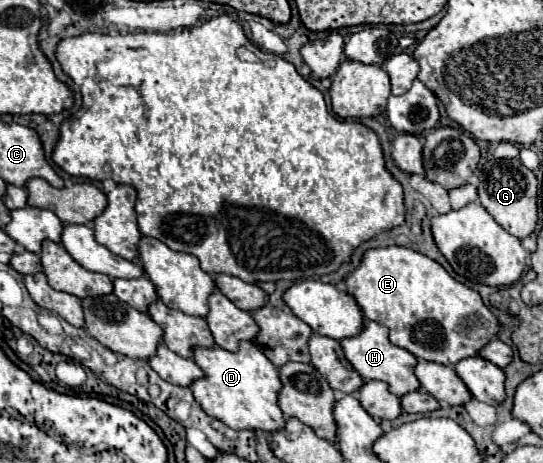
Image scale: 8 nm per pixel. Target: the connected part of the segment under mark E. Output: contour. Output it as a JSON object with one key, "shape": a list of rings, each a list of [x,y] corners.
{"shape":[[[380,247],[368,249],[360,267],[346,277],[348,293],[354,295],[366,319],[382,323],[390,329],[390,341],[408,349],[418,359],[434,361],[454,367],[458,361],[478,355],[478,351],[500,333],[500,321],[492,309],[482,301],[480,293],[456,281],[440,263],[406,247]]]}

